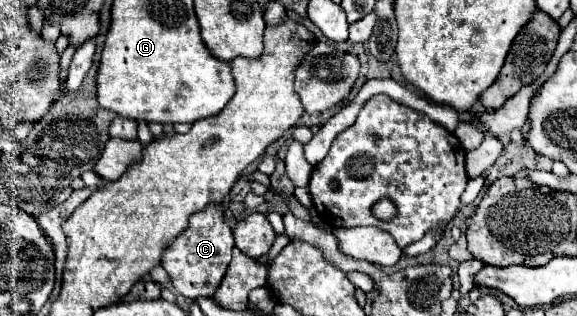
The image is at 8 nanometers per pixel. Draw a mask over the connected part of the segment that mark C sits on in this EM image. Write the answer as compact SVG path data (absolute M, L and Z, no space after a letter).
M212 202L212 206L206 206L204 210L198 210L190 216L188 228L178 238L174 238L174 242L170 242L162 254L160 266L168 272L176 294L182 294L190 300L196 300L200 296L212 298L226 274L232 248L234 238L230 226L224 220L224 204Z

